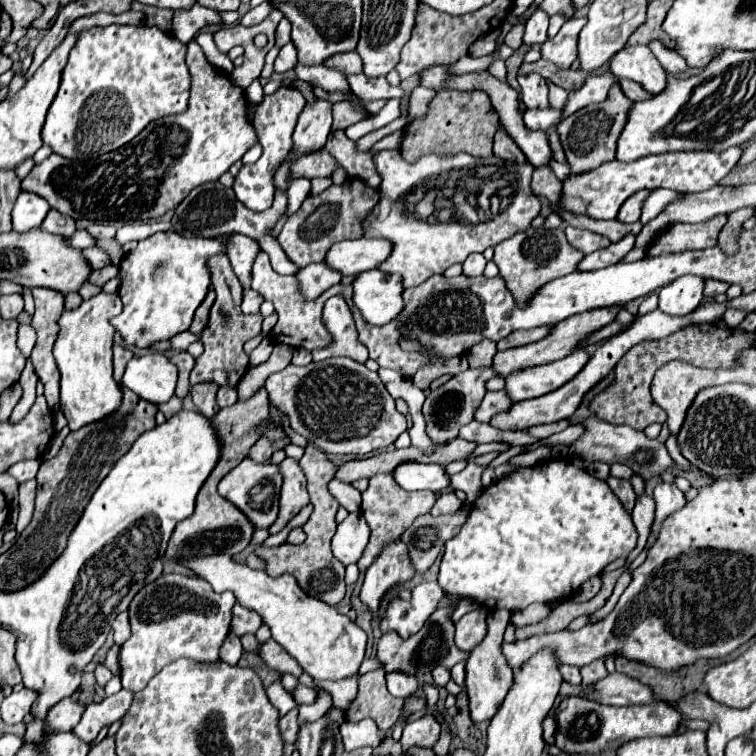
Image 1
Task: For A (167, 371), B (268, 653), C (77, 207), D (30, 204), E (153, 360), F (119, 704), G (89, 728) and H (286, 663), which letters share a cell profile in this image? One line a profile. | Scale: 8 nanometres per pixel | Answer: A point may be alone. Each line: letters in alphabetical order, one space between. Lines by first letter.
A E
B H
C
D
F G

